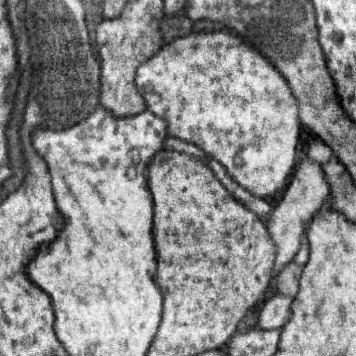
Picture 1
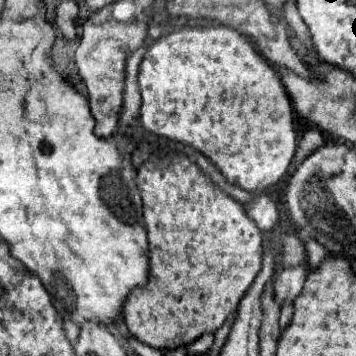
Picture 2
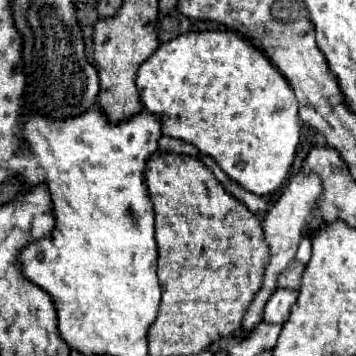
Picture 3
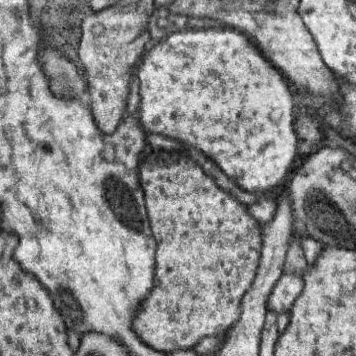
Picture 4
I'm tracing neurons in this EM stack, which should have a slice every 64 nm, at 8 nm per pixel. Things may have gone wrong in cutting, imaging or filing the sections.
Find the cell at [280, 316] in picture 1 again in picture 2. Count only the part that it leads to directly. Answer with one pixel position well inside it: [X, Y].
[291, 279]

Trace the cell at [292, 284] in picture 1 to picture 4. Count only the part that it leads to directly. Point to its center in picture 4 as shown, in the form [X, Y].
[294, 262]

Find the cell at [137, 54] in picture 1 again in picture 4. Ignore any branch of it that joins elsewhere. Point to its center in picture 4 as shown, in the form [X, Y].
[113, 42]

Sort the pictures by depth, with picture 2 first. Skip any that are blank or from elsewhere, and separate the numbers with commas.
2, 4, 3, 1

